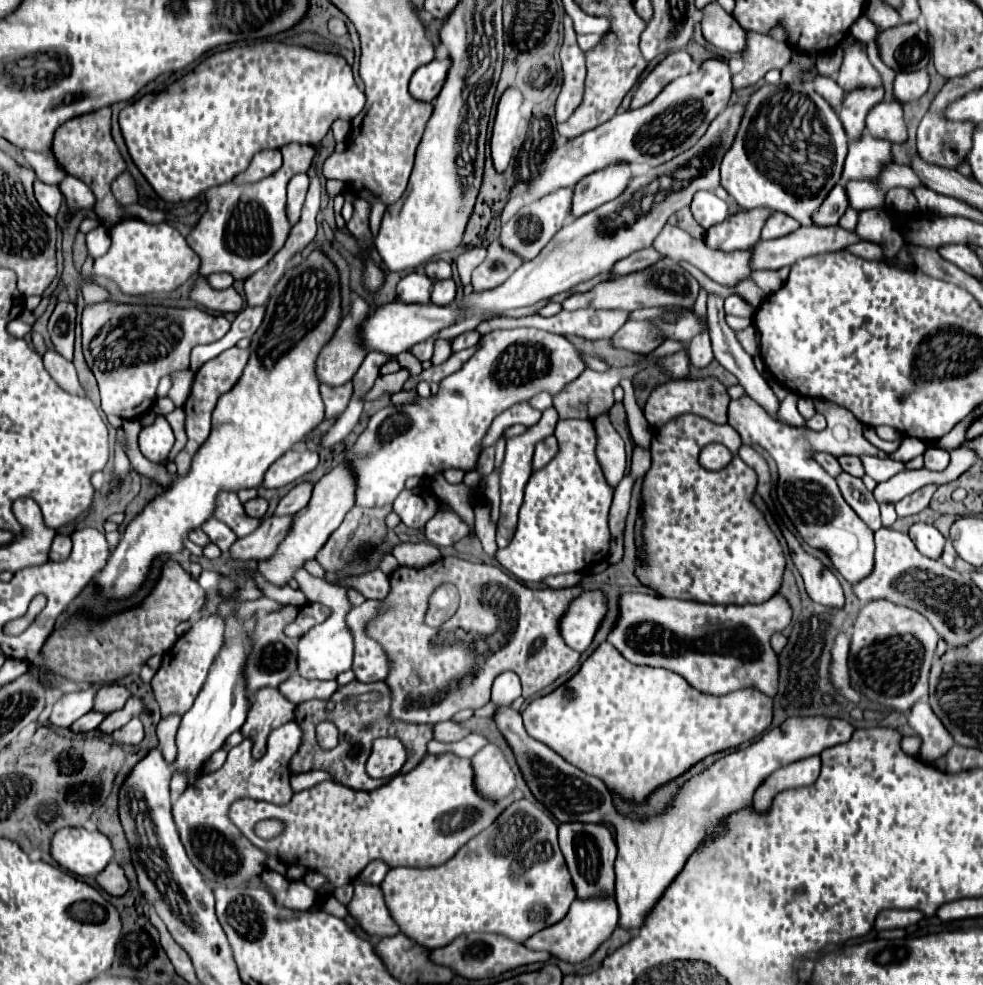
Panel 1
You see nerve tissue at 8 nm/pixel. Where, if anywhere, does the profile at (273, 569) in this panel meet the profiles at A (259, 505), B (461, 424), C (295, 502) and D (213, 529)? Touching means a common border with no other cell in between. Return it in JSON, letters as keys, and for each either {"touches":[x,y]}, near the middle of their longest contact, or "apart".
{"A":"apart","B":{"touches":[353,481]},"C":{"touches":[307,502]},"D":"apart"}

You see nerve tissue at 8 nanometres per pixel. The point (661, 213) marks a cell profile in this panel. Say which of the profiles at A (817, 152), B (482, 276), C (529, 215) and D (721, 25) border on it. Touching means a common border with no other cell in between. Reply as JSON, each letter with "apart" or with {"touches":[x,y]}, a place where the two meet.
{"A":{"touches":[732,142]},"B":{"touches":[499,284]},"C":{"touches":[548,242]},"D":"apart"}

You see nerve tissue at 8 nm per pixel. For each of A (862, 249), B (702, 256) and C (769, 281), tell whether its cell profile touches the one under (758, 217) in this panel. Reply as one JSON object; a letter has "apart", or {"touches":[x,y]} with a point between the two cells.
{"A":"apart","B":{"touches":[722,251]},"C":"apart"}

